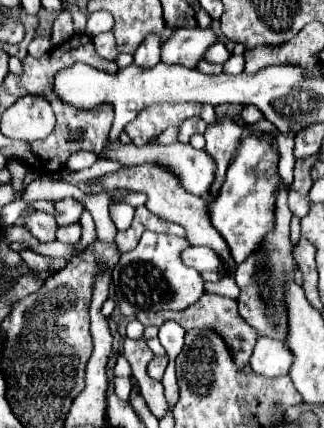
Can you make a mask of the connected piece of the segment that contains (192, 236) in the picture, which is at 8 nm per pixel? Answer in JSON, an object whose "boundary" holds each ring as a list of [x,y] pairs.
{"boundary":[[[145,164],[145,166],[129,166],[129,168],[123,168],[119,172],[113,172],[113,174],[107,174],[103,178],[99,178],[96,184],[96,179],[89,182],[81,182],[79,188],[85,192],[85,194],[97,194],[97,192],[109,192],[113,188],[129,188],[129,190],[137,190],[137,192],[145,192],[147,194],[147,208],[161,216],[163,220],[169,220],[169,222],[175,222],[179,226],[185,228],[185,238],[189,244],[203,244],[203,246],[209,246],[211,250],[215,250],[221,258],[227,258],[227,262],[231,262],[231,268],[235,268],[235,262],[227,250],[227,242],[223,242],[223,238],[219,238],[217,230],[211,226],[211,222],[207,222],[207,202],[199,196],[193,196],[189,192],[185,192],[179,184],[179,178],[173,176],[171,172],[167,172],[165,168],[161,166],[155,166],[155,164]]]}

